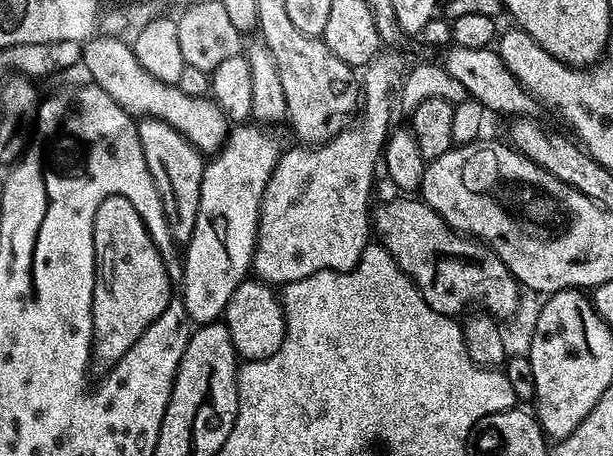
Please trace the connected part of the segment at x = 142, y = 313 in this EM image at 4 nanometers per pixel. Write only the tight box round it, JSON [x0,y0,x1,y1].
[91,196,169,366]

